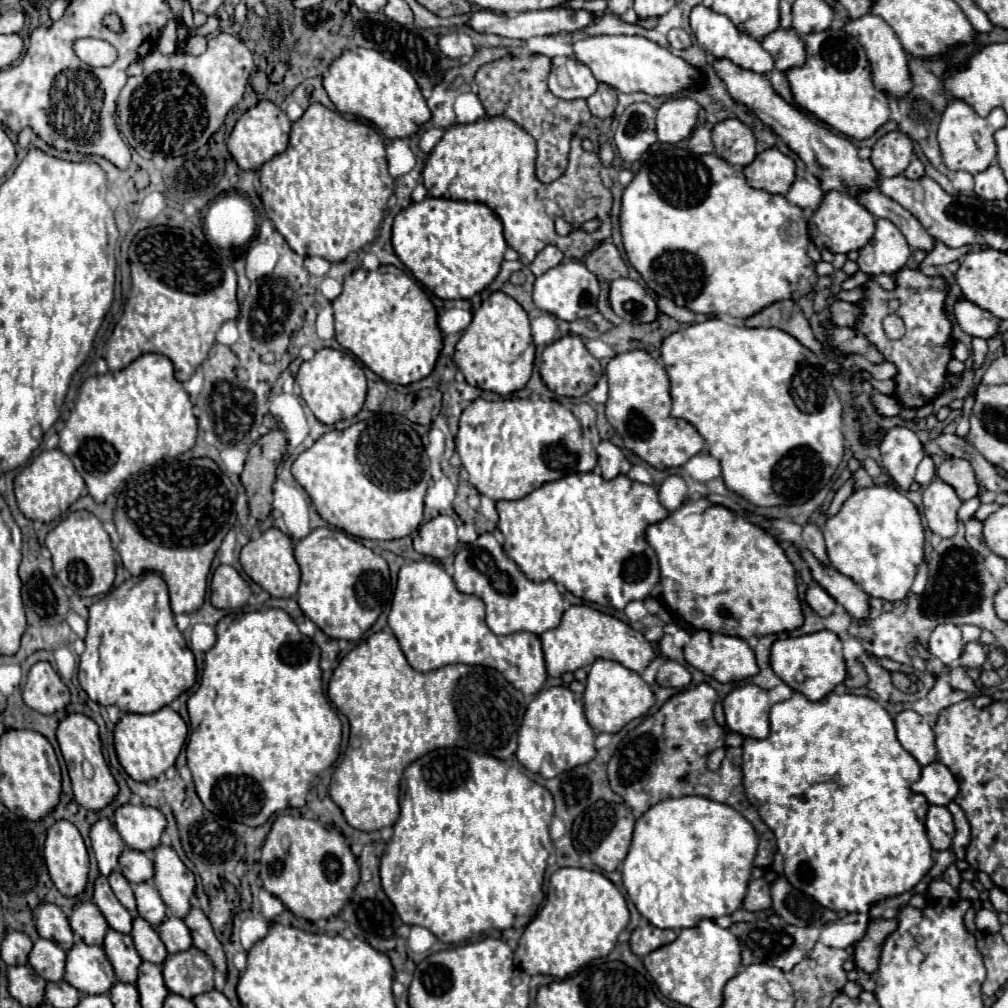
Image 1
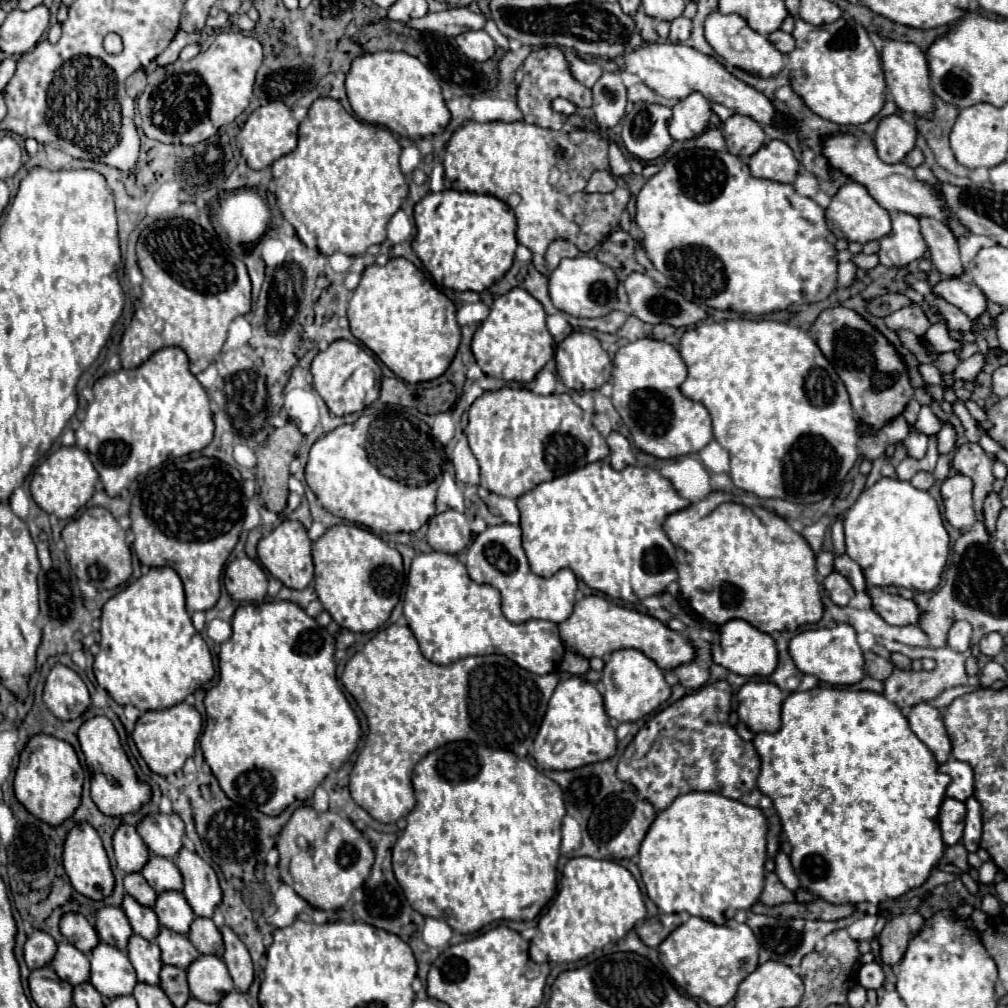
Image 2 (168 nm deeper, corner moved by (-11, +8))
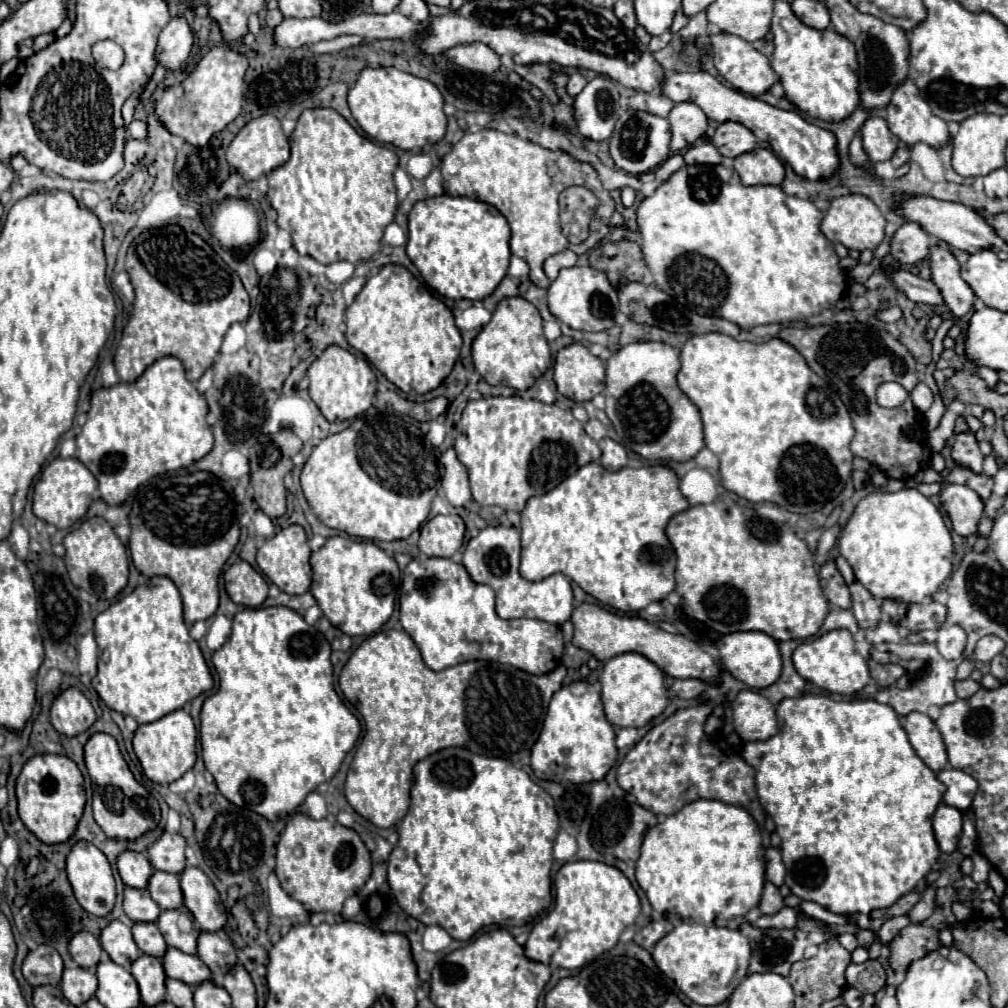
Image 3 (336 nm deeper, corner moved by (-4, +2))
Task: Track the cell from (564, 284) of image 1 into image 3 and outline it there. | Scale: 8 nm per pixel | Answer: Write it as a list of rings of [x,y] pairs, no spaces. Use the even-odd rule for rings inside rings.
[[[569,267],[559,273],[559,277],[549,287],[549,311],[563,323],[573,329],[599,333],[607,331],[615,325],[615,309],[617,309],[617,291],[611,287],[607,275],[603,271],[595,271],[593,267]]]

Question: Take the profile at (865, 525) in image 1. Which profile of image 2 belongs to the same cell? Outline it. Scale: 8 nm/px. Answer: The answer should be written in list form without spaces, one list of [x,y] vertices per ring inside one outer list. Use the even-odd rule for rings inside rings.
[[[884,477],[876,481],[872,487],[864,489],[854,505],[848,509],[844,517],[844,533],[846,533],[846,555],[864,571],[864,577],[870,585],[876,587],[906,587],[916,591],[932,591],[940,583],[942,569],[948,559],[948,531],[944,527],[942,515],[934,497],[928,491],[912,487],[908,481]]]

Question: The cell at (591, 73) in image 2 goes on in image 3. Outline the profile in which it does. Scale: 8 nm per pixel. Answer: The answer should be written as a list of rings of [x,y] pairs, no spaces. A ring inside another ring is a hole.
[[[573,73],[571,77],[569,77],[569,81],[567,81],[567,95],[571,95],[571,97],[575,97],[583,87],[587,85],[587,79],[581,75],[581,73]]]

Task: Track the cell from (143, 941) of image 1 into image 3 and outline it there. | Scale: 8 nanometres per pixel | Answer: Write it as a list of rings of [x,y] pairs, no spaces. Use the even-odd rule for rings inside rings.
[[[175,947],[167,949],[167,953],[163,957],[163,967],[165,967],[167,977],[183,981],[191,987],[213,979],[211,969],[197,955],[187,955]]]

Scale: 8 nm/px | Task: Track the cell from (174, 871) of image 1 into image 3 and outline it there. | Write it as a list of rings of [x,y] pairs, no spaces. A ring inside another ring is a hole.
[[[187,867],[179,877],[185,907],[193,913],[201,931],[221,931],[227,923],[227,911],[211,879],[197,867]]]

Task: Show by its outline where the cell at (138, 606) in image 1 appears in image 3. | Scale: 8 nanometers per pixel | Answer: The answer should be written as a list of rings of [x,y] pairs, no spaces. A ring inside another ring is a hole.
[[[151,577],[147,585],[135,587],[133,593],[99,613],[95,641],[101,655],[93,689],[109,709],[131,715],[139,725],[181,709],[213,687],[203,653],[183,621],[181,595],[169,577]]]

